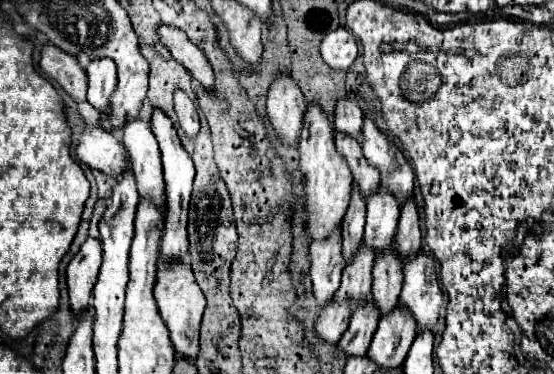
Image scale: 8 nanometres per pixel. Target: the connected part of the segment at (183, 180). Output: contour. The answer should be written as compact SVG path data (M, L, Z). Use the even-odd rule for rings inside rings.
M154 110L152 114L152 132L160 144L162 162L164 162L164 182L166 182L166 226L164 236L160 240L160 256L168 262L182 262L188 252L188 206L190 206L190 194L192 194L192 182L194 182L194 164L188 156L188 152L182 148L176 130L172 128L172 122L164 112Z

